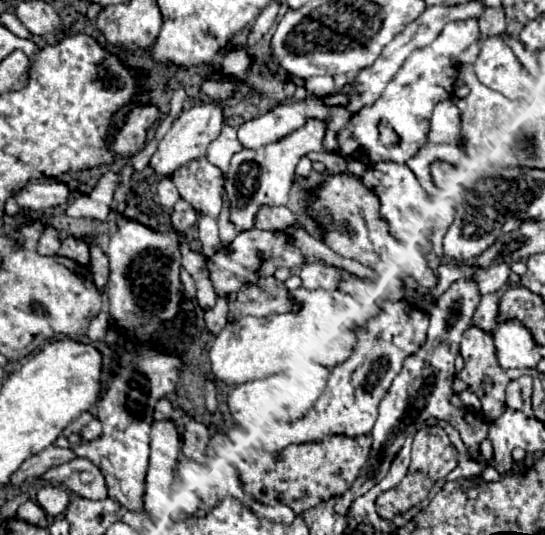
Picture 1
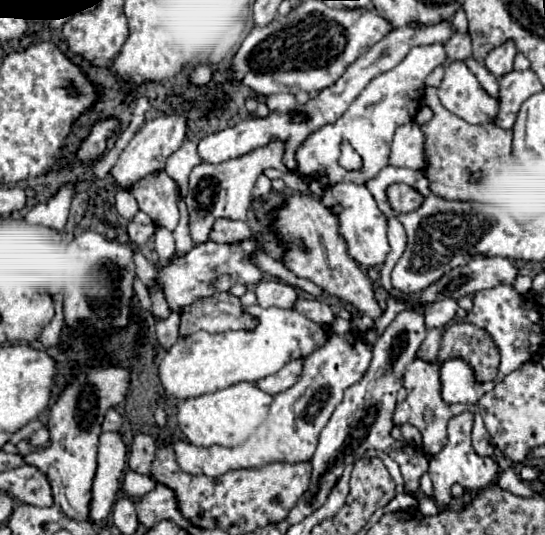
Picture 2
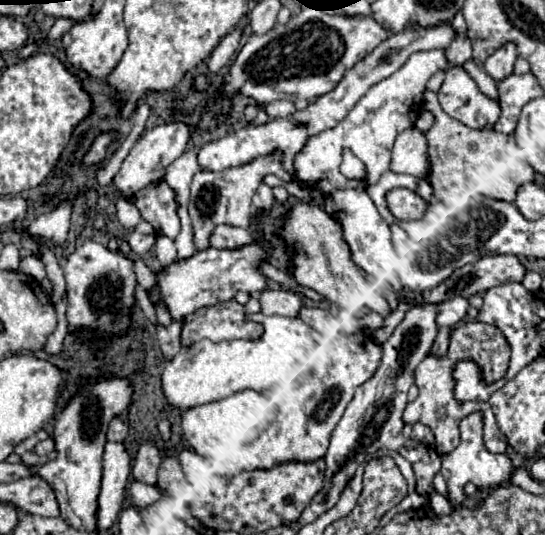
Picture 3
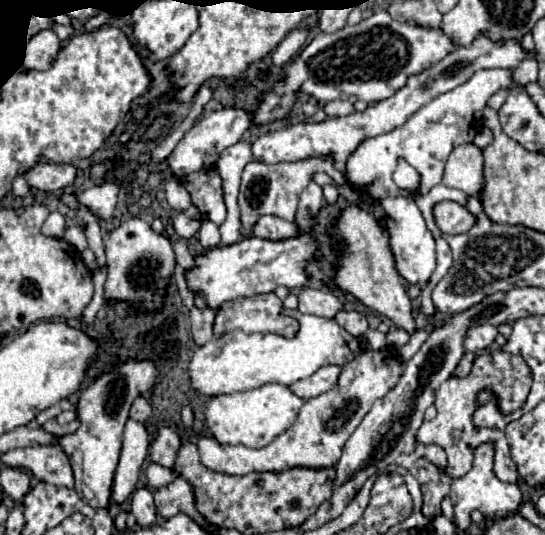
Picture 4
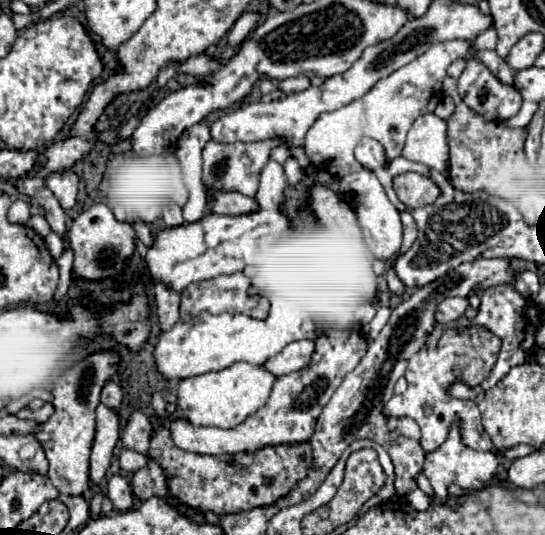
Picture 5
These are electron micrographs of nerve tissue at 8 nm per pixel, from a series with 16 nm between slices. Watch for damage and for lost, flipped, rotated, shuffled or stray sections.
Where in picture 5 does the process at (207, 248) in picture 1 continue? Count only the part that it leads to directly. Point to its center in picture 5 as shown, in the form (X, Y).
(172, 214)

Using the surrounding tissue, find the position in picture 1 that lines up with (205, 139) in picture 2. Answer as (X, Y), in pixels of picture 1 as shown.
(244, 125)

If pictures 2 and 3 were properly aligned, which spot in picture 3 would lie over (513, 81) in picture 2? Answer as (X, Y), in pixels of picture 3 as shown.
(514, 85)

